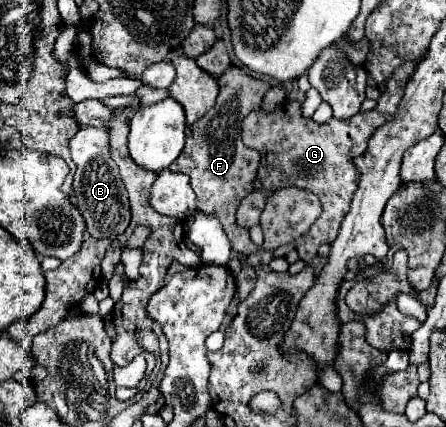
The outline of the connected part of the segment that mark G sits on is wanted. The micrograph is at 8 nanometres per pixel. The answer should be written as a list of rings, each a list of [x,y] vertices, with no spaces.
[[[402,64],[394,70],[392,78],[386,82],[386,88],[382,90],[378,98],[378,110],[370,112],[358,112],[350,120],[336,120],[332,118],[326,124],[316,124],[310,118],[304,118],[300,114],[298,102],[284,102],[280,104],[272,114],[262,114],[260,110],[248,114],[242,122],[242,142],[246,142],[250,148],[258,150],[262,160],[258,168],[258,178],[262,182],[262,188],[252,192],[242,200],[236,212],[236,220],[240,226],[254,226],[260,220],[260,214],[266,204],[266,190],[278,190],[286,186],[296,186],[308,192],[316,192],[316,196],[322,202],[322,214],[320,218],[310,226],[308,236],[300,236],[290,246],[298,252],[302,260],[308,264],[318,256],[320,244],[332,244],[338,236],[340,224],[344,216],[350,210],[352,196],[358,188],[358,168],[354,166],[354,158],[362,156],[366,152],[370,136],[376,132],[380,124],[390,120],[404,96],[404,86],[414,72],[416,64]]]

